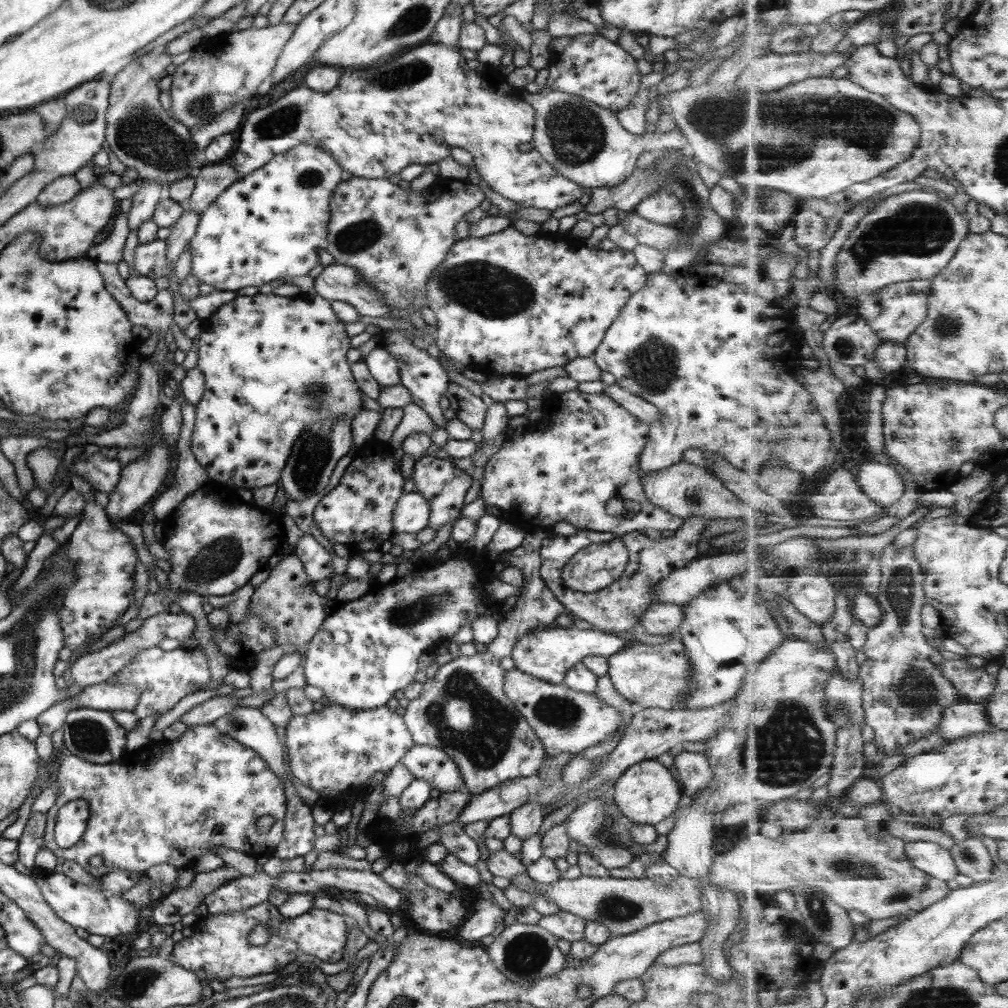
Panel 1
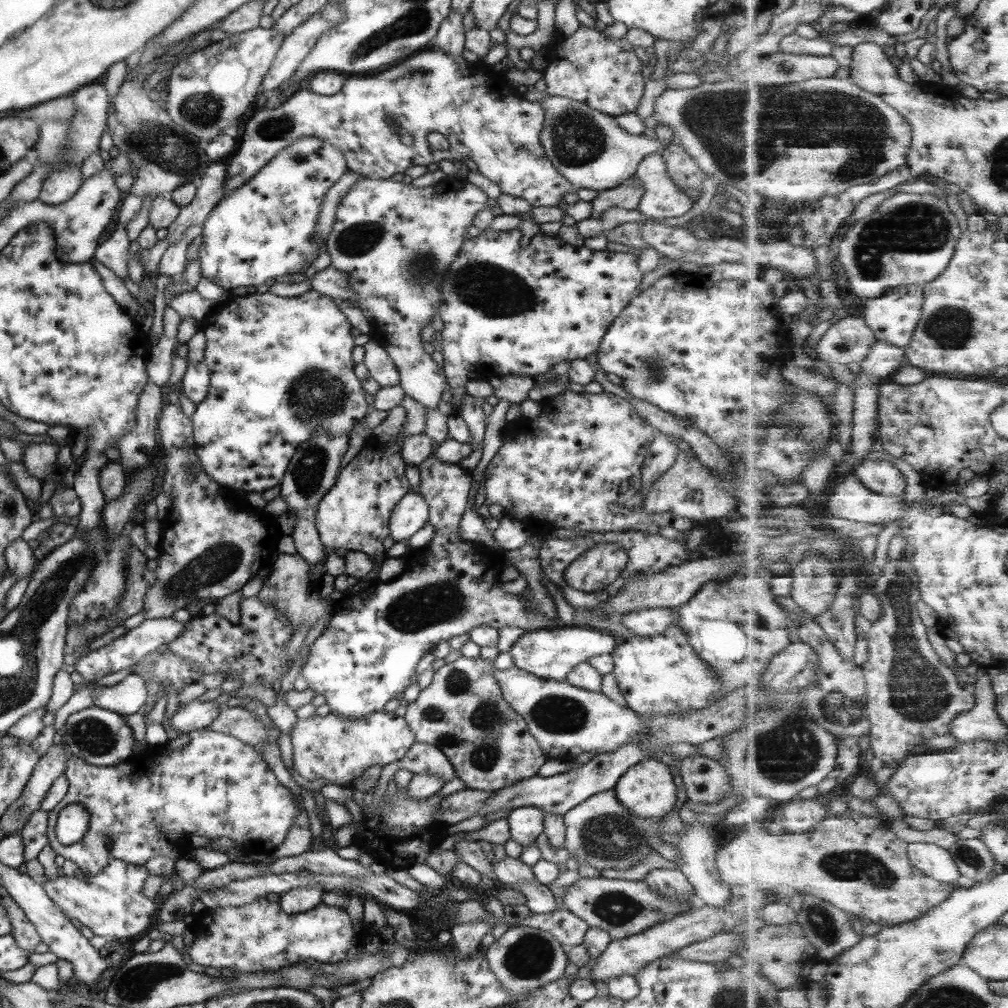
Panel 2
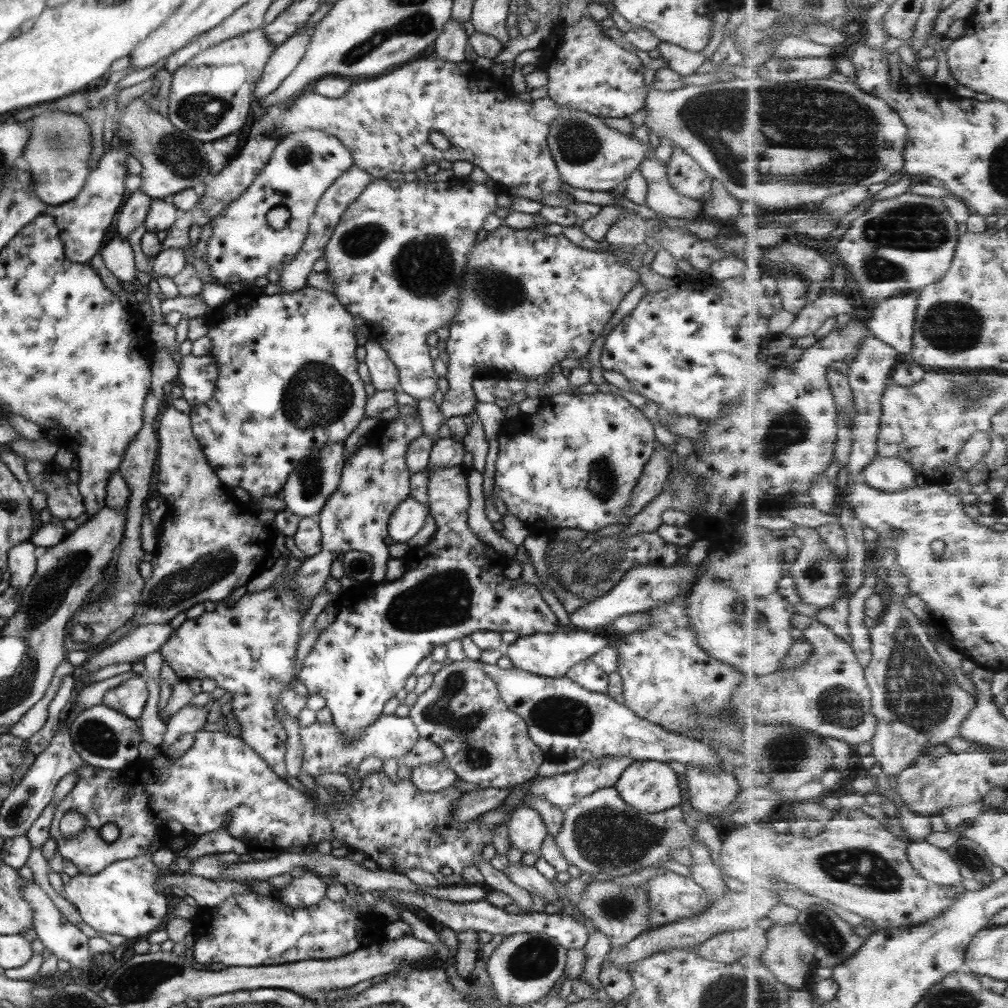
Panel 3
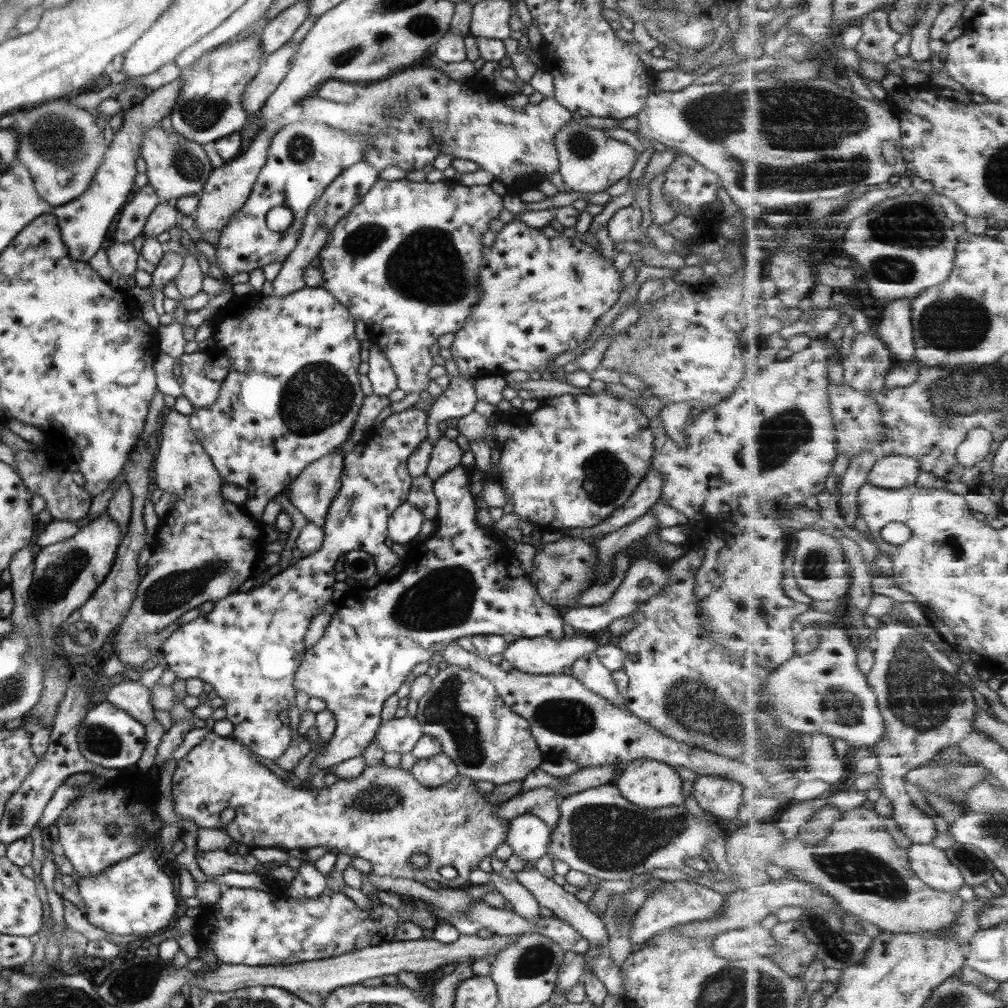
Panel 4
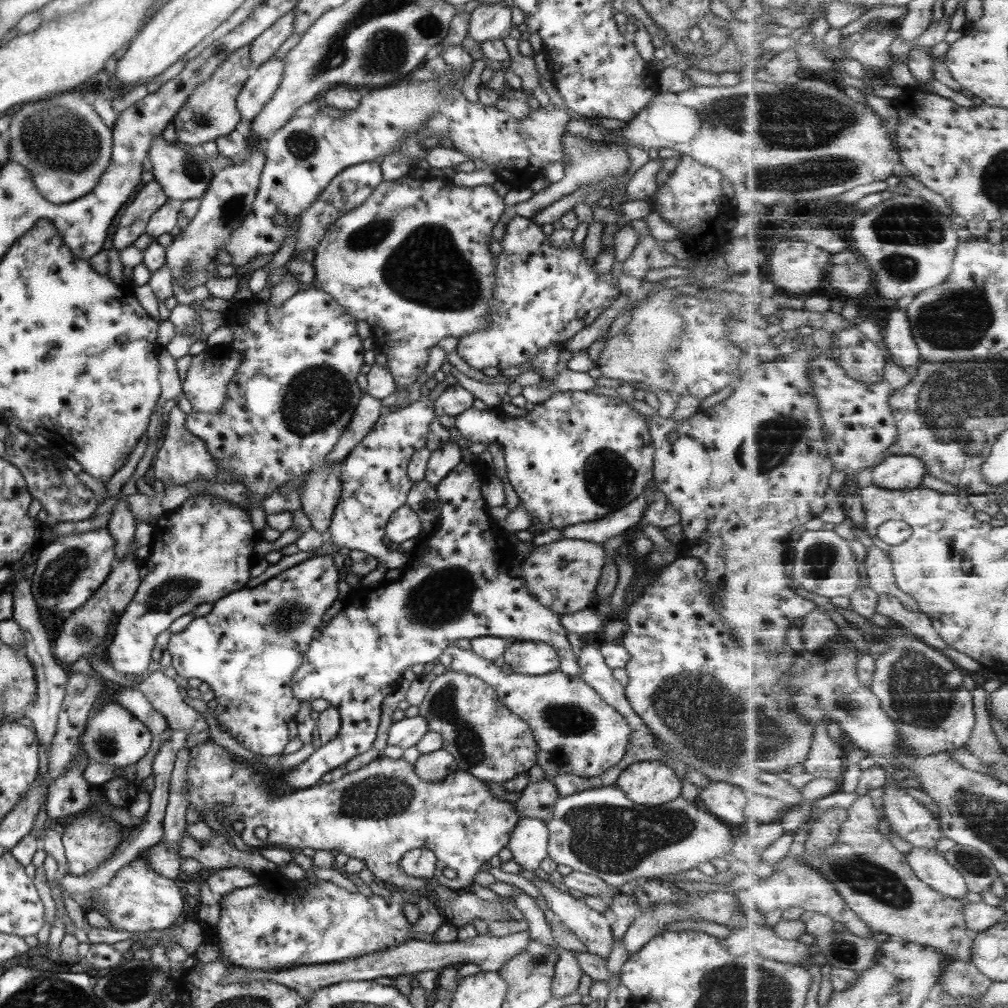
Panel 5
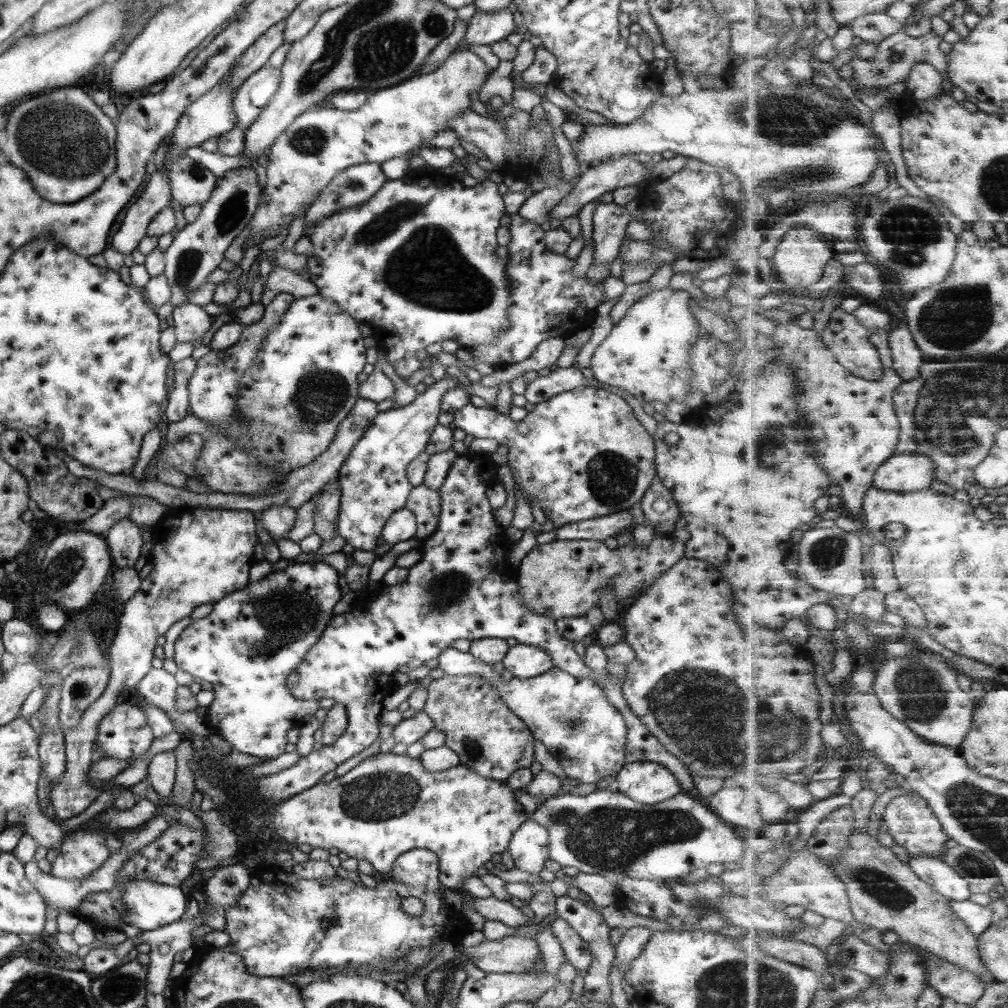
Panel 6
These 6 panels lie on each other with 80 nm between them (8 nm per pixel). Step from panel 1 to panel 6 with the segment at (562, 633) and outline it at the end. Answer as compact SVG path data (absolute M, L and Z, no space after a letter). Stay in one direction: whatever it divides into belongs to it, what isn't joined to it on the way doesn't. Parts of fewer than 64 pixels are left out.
M521 643L508 647L500 661L505 670L520 679L539 676L554 666L545 650Z

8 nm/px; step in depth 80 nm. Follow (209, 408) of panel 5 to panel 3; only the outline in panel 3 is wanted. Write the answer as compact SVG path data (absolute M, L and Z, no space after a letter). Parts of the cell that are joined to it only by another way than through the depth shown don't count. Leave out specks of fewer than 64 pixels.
M209 354L197 357L181 356L176 380L181 382L181 398L190 406L202 405L212 396L217 380L218 368Z

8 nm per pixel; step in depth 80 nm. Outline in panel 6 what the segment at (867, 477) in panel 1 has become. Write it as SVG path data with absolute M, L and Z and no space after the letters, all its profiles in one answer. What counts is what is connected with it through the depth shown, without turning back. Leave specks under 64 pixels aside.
M899 453L885 461L875 477L880 490L899 493L929 489L936 479L935 462L917 453Z

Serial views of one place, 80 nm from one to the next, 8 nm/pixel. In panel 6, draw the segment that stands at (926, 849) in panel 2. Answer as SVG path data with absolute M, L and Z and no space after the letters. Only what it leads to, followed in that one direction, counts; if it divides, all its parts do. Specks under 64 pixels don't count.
M933 855L910 856L909 863L913 872L947 898L953 901L971 898L970 884L943 858Z

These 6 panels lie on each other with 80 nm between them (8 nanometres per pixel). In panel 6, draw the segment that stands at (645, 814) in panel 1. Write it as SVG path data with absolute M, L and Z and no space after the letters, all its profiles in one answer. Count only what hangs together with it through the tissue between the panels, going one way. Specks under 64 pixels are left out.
M654 762L623 764L615 780L619 792L642 805L657 804L681 792L677 779Z

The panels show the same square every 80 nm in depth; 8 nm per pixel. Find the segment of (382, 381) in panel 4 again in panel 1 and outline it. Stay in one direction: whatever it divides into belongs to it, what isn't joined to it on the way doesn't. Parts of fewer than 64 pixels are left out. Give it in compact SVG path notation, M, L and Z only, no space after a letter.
M380 345L371 350L364 358L364 363L378 385L382 387L399 385L399 364L383 346Z

